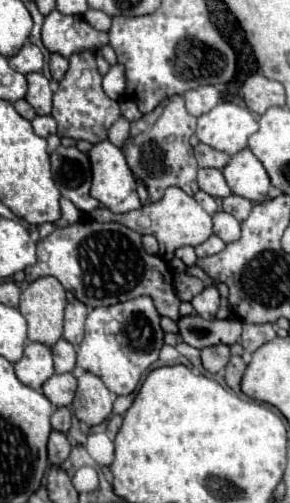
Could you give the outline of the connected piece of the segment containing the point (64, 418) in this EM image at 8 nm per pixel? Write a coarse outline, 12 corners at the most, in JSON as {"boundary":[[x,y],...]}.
{"boundary":[[58,409],[52,415],[52,429],[68,433],[70,411]]}

